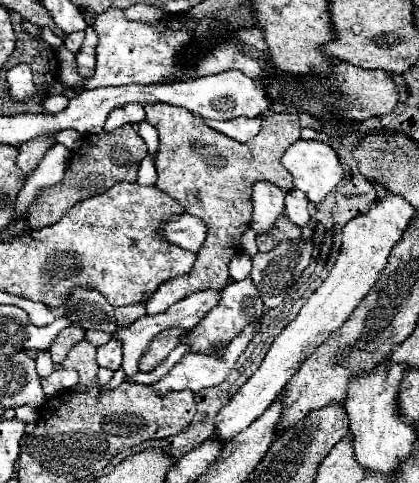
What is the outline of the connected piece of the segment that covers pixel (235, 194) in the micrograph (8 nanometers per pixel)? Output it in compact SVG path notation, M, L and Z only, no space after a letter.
M145 104L145 120L159 132L159 150L155 156L155 186L179 200L189 214L201 218L209 228L207 242L197 252L193 270L187 276L177 276L169 282L163 282L145 304L147 314L155 316L193 292L227 286L229 262L235 254L239 254L241 236L251 224L251 186L257 180L269 180L285 192L293 188L291 174L279 160L285 150L299 140L301 122L293 112L267 114L263 116L259 134L241 144L209 128L203 118L171 104Z

